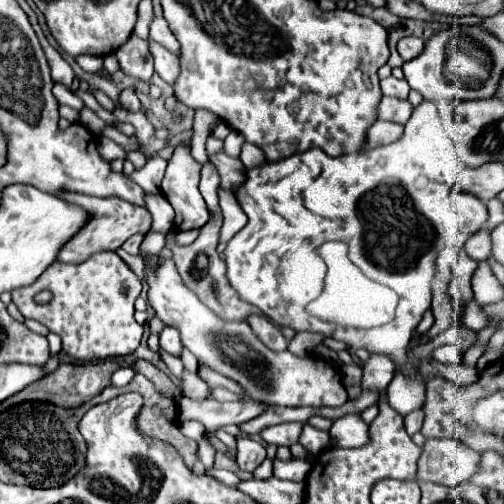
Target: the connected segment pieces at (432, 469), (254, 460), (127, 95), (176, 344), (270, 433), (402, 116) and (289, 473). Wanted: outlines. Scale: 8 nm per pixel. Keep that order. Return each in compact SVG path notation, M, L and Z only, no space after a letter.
M427 439L417 463L417 479L445 487L469 481L479 469L481 455L459 439Z
M239 437L237 439L237 463L239 463L239 469L255 471L263 463L265 457L267 457L265 447L259 441L249 439L249 437Z
M123 89L119 99L121 99L121 103L123 103L123 107L127 111L139 111L141 109L141 103L139 103L139 99L135 95L135 89Z
M163 325L161 333L159 333L159 345L169 351L171 355L181 355L181 339L179 339L179 331L175 331L175 327L171 325Z
M279 423L279 425L273 425L273 427L267 427L263 429L259 435L265 443L271 443L271 445L287 445L291 447L293 443L297 443L297 437L301 433L301 423Z
M383 97L379 103L379 119L393 121L405 125L411 117L413 105L407 99L395 99L395 97Z
M293 459L293 461L273 461L273 475L277 479L289 479L289 481L305 481L307 473L309 473L311 465L307 461L301 459Z

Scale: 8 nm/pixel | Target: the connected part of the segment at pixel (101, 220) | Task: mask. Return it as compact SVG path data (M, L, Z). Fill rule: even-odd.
M61 195L61 199L79 203L81 207L87 207L87 211L91 211L91 215L95 215L91 225L87 223L87 229L83 229L79 235L75 235L75 239L71 239L71 243L67 243L67 247L63 247L63 253L59 253L59 261L63 261L63 263L83 263L93 253L117 251L131 235L135 235L135 233L145 235L151 229L149 211L145 207L127 203L119 197L99 199L99 197L89 197L89 195Z

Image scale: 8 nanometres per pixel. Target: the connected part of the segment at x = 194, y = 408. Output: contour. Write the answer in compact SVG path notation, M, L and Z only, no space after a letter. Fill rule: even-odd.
M181 397L181 401L179 401L181 419L197 419L209 431L215 431L223 425L245 423L245 421L261 415L263 409L265 409L265 405L255 403L251 399L245 399L243 403L219 403L213 397L207 397L201 401L191 401L187 397Z

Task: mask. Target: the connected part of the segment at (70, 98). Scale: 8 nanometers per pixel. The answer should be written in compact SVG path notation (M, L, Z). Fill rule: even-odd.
M55 83L53 95L55 95L55 99L57 99L59 104L69 105L69 107L79 109L79 111L85 107L85 103L75 93L71 93L65 85L61 85L61 83Z

